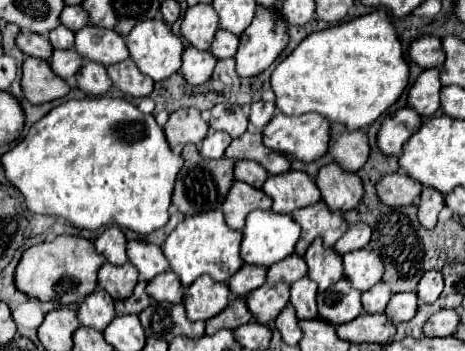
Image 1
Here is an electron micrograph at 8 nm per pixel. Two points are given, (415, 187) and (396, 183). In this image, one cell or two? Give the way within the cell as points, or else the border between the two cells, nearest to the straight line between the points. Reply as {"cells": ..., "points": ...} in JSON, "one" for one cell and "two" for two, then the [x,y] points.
{"cells":"one","points":[[406,184]]}

